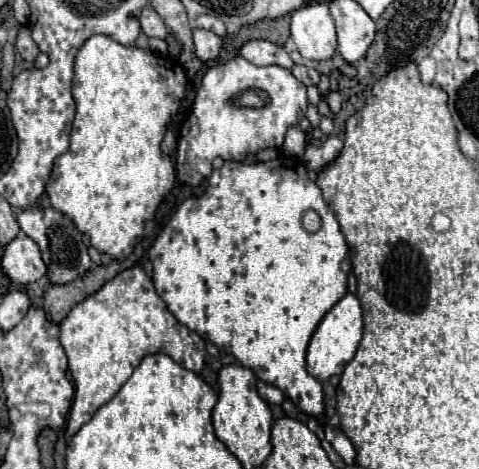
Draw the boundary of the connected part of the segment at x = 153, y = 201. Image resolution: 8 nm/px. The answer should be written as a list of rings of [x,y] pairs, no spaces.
[[[95,34],[91,36],[79,50],[77,58],[75,58],[75,76],[73,76],[73,98],[75,98],[75,104],[77,104],[77,114],[75,114],[75,120],[73,120],[73,128],[71,128],[71,146],[65,154],[61,154],[57,160],[55,160],[55,166],[53,166],[53,172],[51,172],[51,178],[47,182],[47,196],[49,196],[49,202],[53,208],[57,208],[61,214],[69,216],[73,220],[73,224],[77,226],[79,232],[87,234],[89,240],[91,240],[91,246],[97,248],[99,252],[103,254],[109,254],[111,258],[115,260],[125,260],[135,244],[143,238],[143,230],[145,230],[145,222],[151,220],[155,216],[155,210],[157,206],[161,204],[161,200],[165,198],[165,194],[173,188],[175,184],[175,168],[173,168],[173,162],[169,156],[165,156],[161,152],[161,140],[165,136],[165,130],[167,130],[167,122],[171,118],[171,114],[175,114],[179,110],[179,104],[181,104],[181,84],[183,84],[183,98],[185,98],[185,90],[187,90],[187,76],[185,76],[185,70],[181,70],[181,66],[177,62],[167,62],[167,68],[161,66],[159,58],[149,52],[149,50],[141,50],[137,46],[123,46],[115,40],[111,40],[109,36],[105,34]]]

